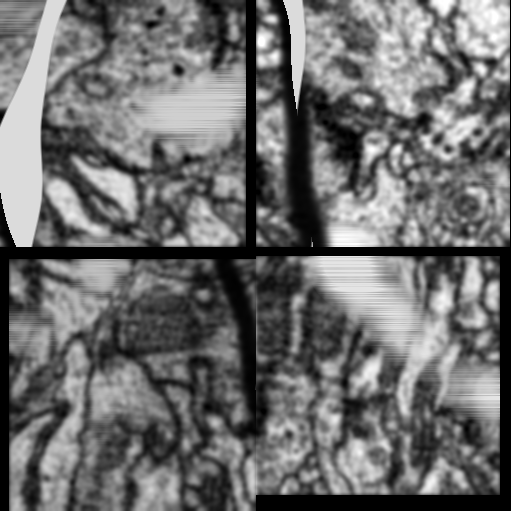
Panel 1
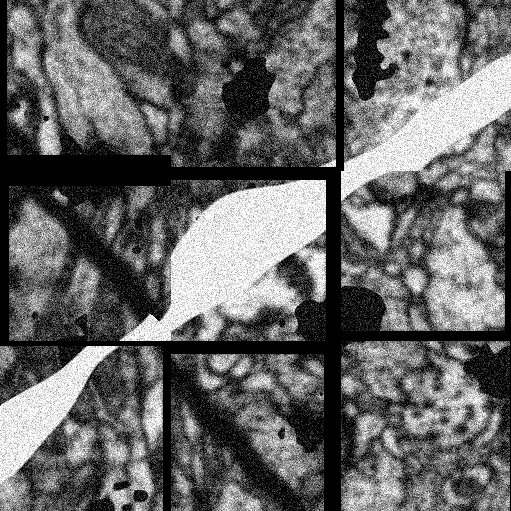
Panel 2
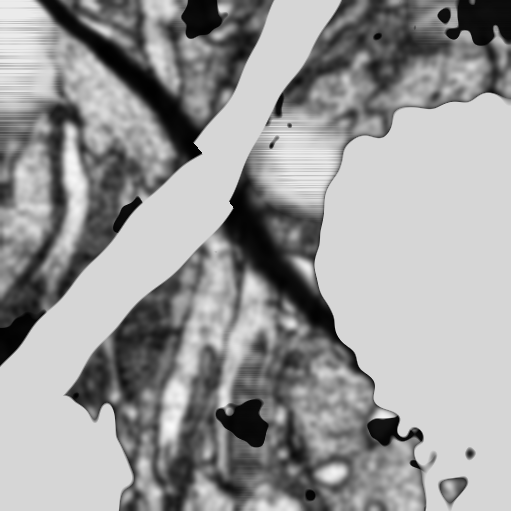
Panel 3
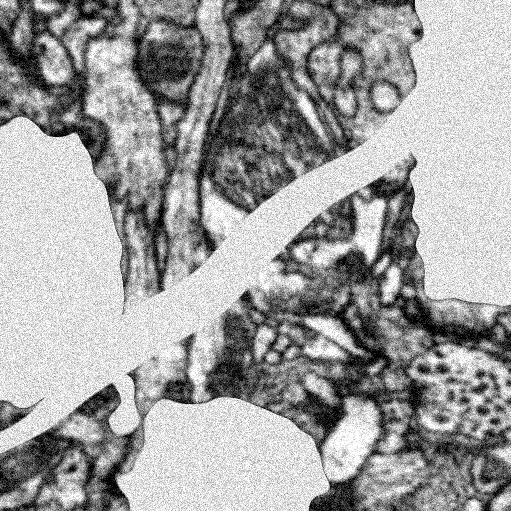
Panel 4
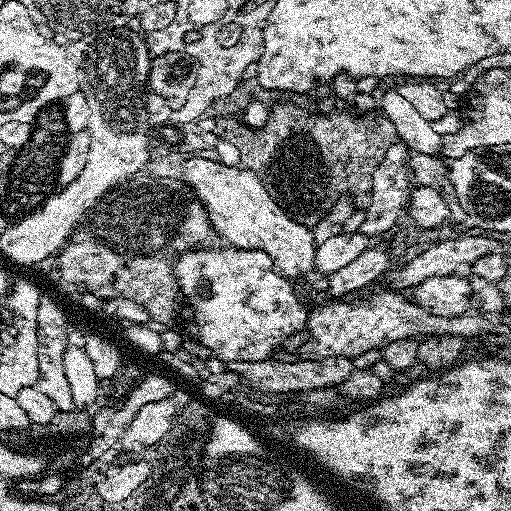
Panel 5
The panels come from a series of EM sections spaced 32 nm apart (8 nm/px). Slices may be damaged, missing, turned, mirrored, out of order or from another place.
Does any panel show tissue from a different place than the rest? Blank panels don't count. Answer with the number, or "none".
5

